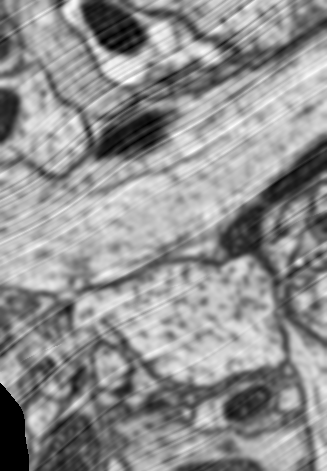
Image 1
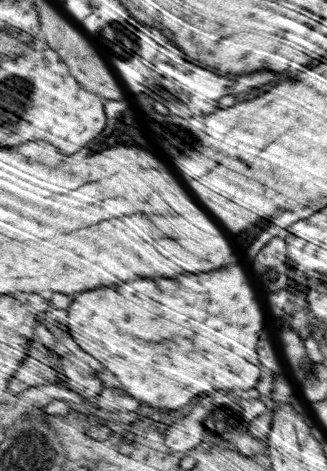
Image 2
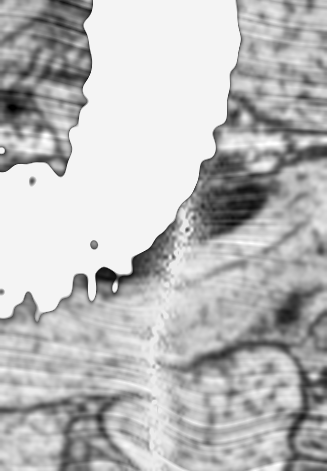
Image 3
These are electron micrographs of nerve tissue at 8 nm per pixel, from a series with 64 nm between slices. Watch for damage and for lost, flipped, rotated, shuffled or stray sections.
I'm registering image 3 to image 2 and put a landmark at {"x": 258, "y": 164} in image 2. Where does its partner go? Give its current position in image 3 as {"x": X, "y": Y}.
{"x": 315, "y": 221}

